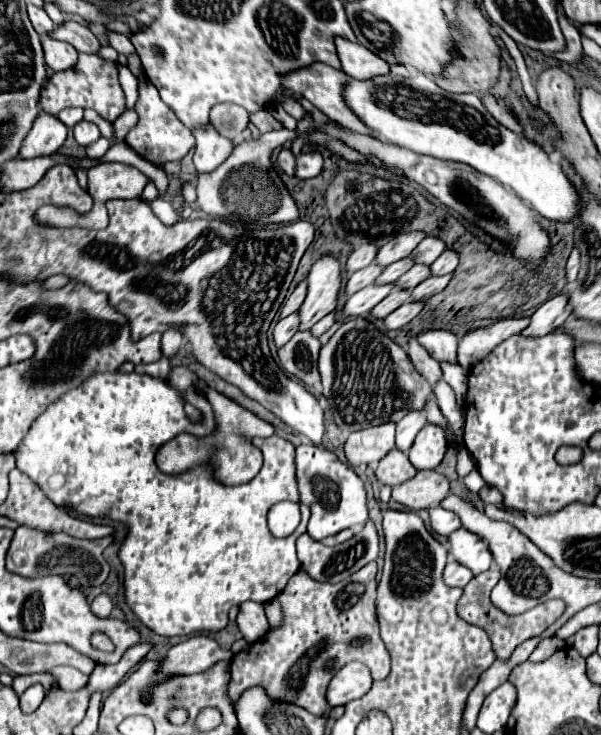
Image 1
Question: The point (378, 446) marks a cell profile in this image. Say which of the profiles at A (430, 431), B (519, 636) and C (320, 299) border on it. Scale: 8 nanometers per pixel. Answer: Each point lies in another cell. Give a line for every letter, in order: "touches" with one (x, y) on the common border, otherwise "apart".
A: apart
B: apart
C: apart

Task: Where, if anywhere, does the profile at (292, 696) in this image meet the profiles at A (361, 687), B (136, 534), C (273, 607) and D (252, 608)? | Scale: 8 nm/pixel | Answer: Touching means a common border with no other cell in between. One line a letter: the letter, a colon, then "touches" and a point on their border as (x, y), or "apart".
A: touches (339, 670)
B: touches (287, 582)
C: touches (281, 614)
D: touches (261, 636)

